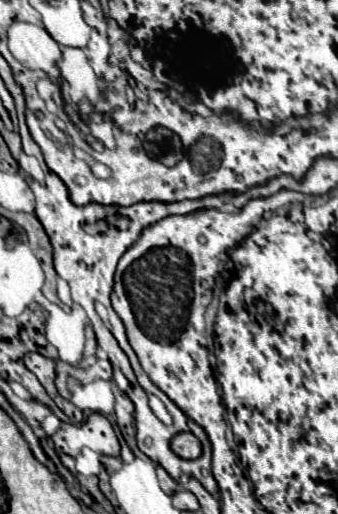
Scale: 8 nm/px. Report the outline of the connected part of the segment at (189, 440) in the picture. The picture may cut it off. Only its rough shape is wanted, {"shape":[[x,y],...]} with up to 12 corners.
{"shape":[[179,432],[171,450],[185,460],[199,458],[201,442],[191,432]]}

